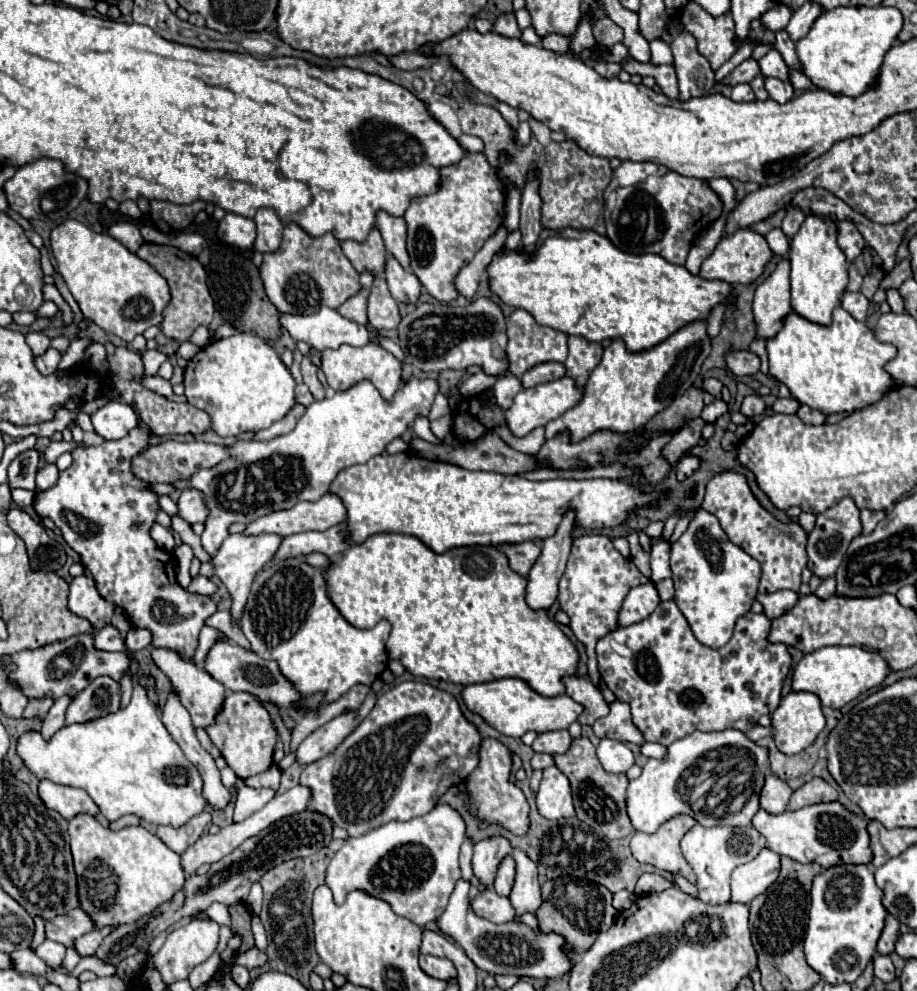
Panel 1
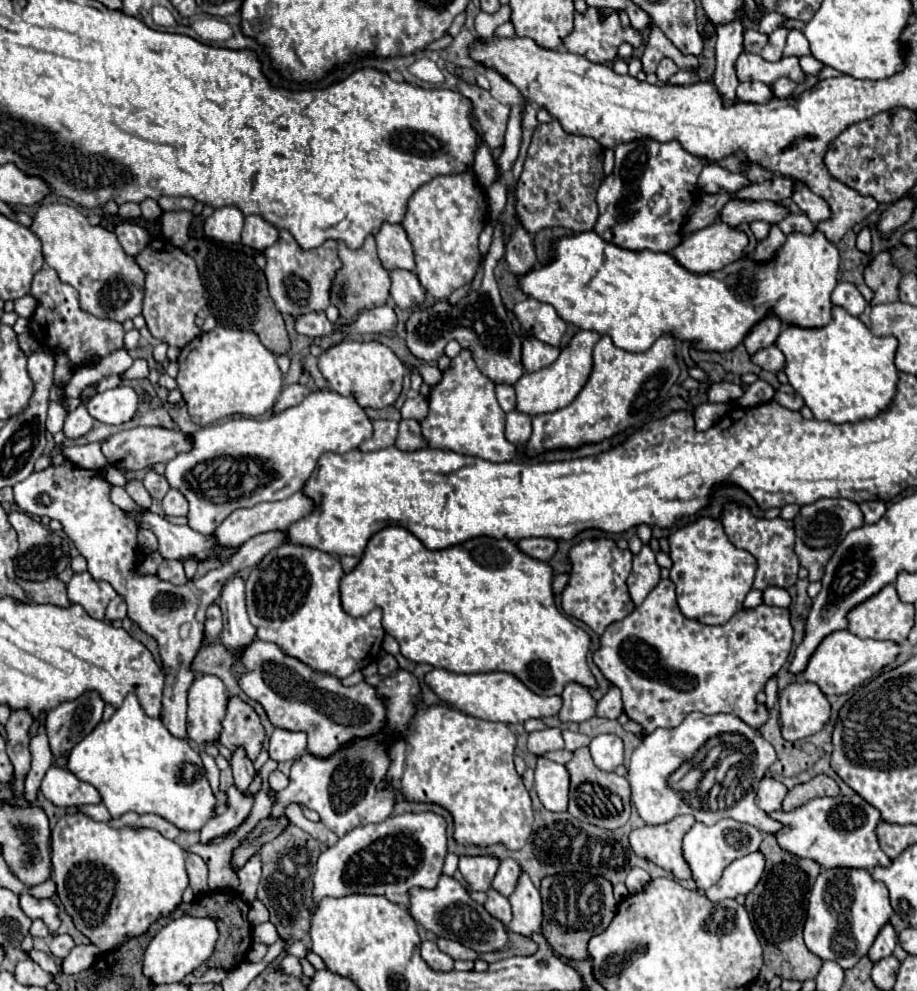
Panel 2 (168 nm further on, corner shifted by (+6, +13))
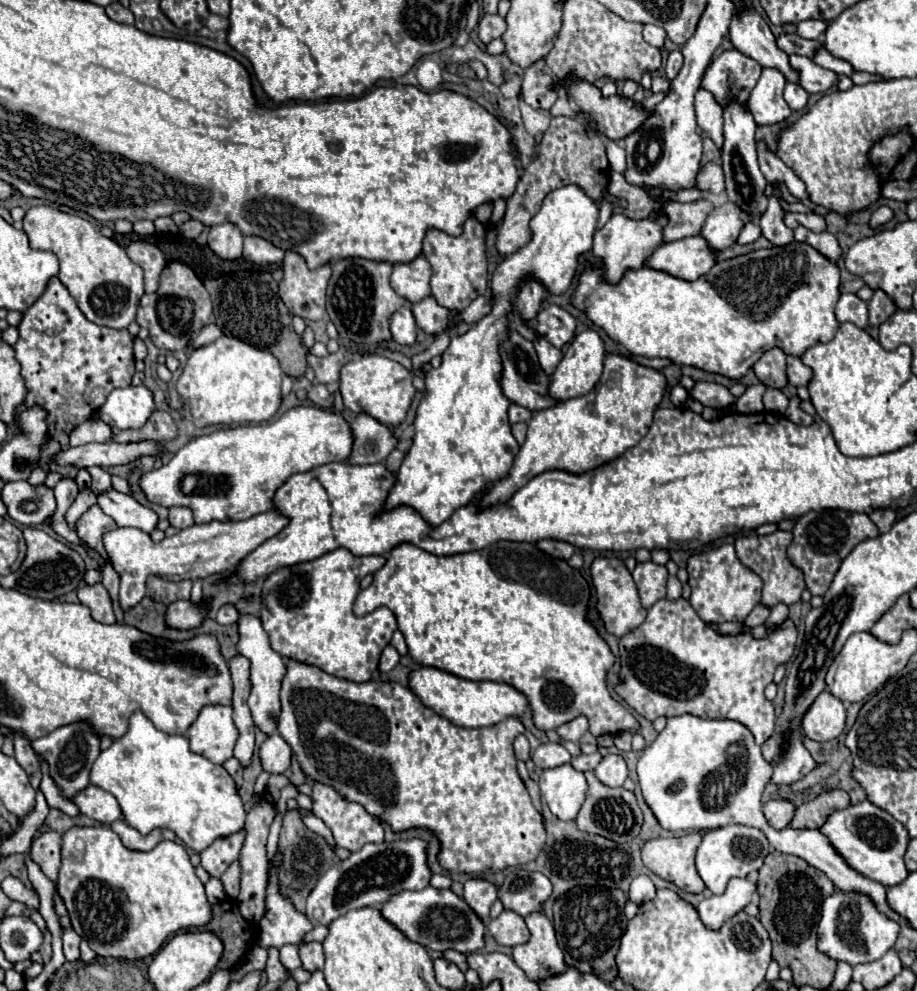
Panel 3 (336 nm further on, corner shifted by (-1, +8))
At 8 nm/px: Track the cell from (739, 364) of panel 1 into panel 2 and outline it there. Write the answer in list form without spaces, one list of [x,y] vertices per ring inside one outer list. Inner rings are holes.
[[[769,345],[769,347],[753,353],[753,355],[751,355],[751,361],[753,361],[755,365],[759,365],[761,369],[775,373],[775,371],[781,371],[781,369],[783,369],[785,357],[783,357],[783,353],[781,353],[775,345]]]

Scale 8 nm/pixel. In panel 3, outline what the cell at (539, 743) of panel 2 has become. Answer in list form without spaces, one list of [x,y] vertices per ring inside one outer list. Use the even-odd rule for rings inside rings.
[[[540,744],[534,754],[532,760],[538,768],[546,770],[546,768],[556,768],[562,764],[568,764],[572,760],[572,756],[568,754],[568,750],[562,744]]]

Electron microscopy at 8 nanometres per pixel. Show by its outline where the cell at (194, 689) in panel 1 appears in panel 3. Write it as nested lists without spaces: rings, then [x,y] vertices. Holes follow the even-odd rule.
[[[204,706],[198,720],[188,730],[188,740],[192,752],[212,760],[214,764],[224,764],[234,756],[232,750],[238,740],[238,730],[232,722],[232,708]]]

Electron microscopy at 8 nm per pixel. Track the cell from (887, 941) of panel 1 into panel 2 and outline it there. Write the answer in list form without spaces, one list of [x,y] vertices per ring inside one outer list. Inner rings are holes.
[[[887,923],[887,925],[879,931],[875,943],[873,943],[871,949],[869,949],[871,961],[879,961],[879,959],[883,959],[883,957],[889,957],[889,955],[893,953],[895,945],[897,945],[897,933],[895,933],[893,925]]]

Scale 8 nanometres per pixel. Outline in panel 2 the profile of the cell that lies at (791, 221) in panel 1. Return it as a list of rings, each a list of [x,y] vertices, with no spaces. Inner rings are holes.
[[[789,213],[785,219],[781,219],[781,223],[777,223],[777,227],[781,227],[781,231],[785,235],[799,231],[799,233],[813,233],[813,223],[803,215],[803,213]]]

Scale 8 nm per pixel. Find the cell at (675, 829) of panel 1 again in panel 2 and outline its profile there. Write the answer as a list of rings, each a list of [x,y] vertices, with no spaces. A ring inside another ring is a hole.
[[[679,815],[669,823],[645,825],[629,833],[631,849],[665,871],[671,871],[677,879],[689,879],[691,869],[681,853],[681,839],[691,829],[695,819],[691,815]]]

